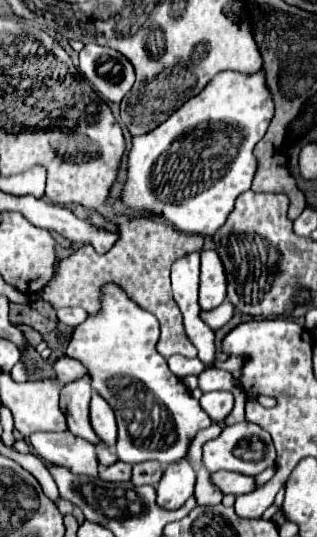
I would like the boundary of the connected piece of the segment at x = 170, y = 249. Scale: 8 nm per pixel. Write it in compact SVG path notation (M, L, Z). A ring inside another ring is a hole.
M101 212L107 220L115 220L121 224L121 238L117 240L115 248L111 248L107 254L94 259L94 253L86 253L86 245L79 248L69 257L57 264L55 276L47 284L47 288L39 290L35 298L47 300L55 310L67 308L67 306L81 306L87 312L97 312L99 304L99 286L105 282L115 282L147 312L151 312L159 324L161 324L161 338L157 342L157 352L165 358L173 354L181 354L187 358L195 358L195 346L191 340L187 340L183 330L183 318L181 312L173 300L171 294L171 282L169 282L169 268L171 264L193 252L203 248L203 236L199 234L181 234L169 224L159 224L157 220L149 216L119 216L115 212ZM65 278L69 282L65 282Z

